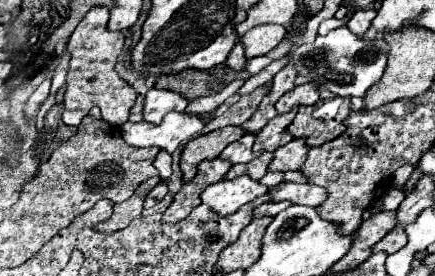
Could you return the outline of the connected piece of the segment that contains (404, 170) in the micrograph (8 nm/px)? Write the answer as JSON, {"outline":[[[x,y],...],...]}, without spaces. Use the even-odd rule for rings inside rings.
{"outline":[[[405,164],[405,166],[397,168],[395,174],[393,174],[393,184],[405,188],[407,186],[407,178],[411,178],[411,172],[413,172],[413,166],[411,164]]]}

